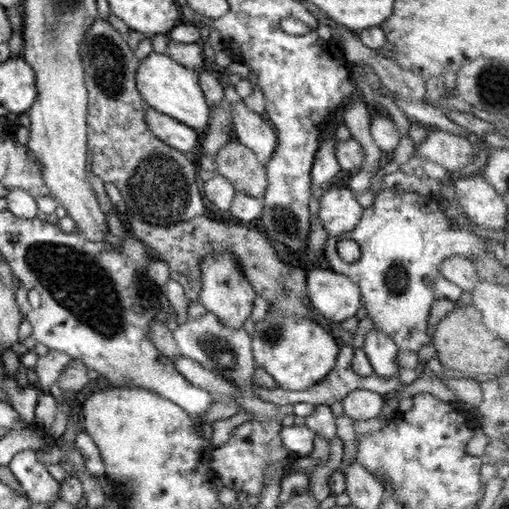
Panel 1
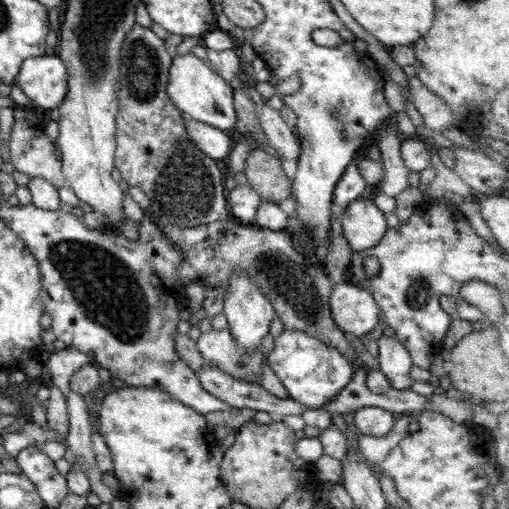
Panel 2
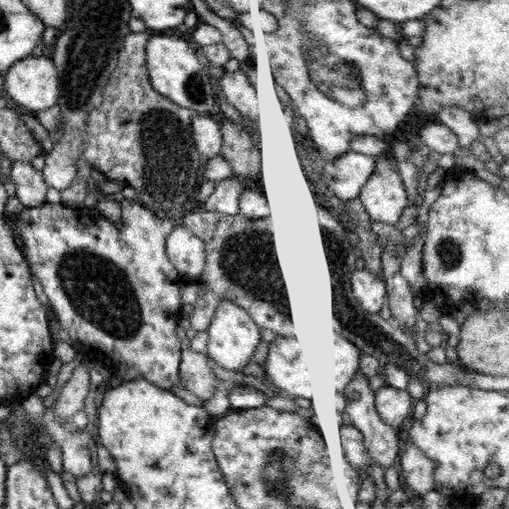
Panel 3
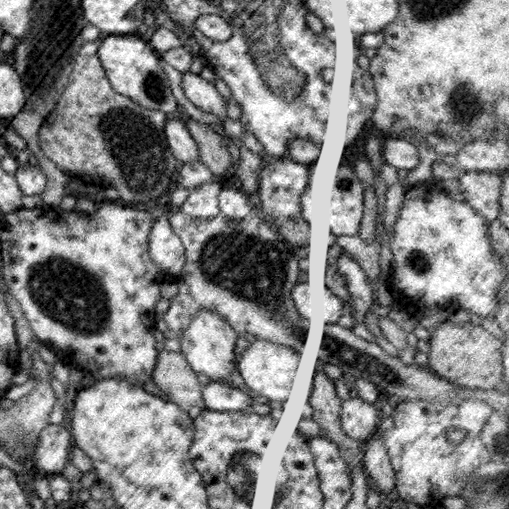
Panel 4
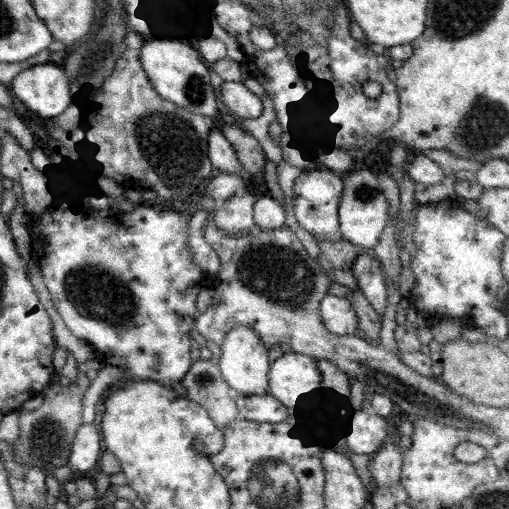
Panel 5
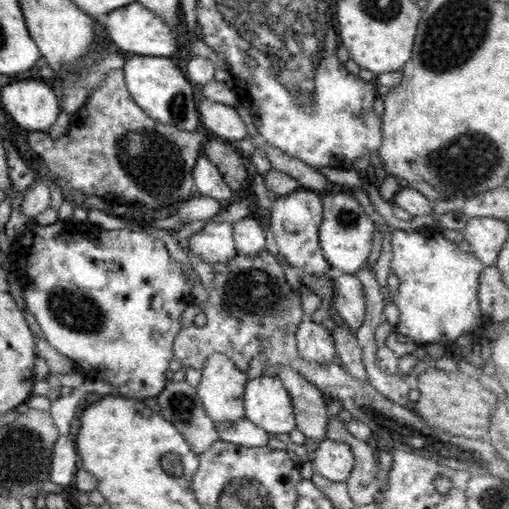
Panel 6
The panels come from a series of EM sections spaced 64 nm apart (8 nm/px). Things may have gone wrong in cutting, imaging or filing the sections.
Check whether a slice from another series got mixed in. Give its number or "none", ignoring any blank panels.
none

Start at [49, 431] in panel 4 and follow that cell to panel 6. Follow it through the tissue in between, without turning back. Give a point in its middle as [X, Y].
[64, 454]

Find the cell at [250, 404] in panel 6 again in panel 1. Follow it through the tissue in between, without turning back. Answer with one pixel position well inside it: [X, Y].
[296, 352]

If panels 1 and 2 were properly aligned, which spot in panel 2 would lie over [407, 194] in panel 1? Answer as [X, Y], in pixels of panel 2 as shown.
[433, 214]

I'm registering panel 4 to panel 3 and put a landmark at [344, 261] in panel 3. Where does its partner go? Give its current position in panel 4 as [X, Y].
[286, 271]

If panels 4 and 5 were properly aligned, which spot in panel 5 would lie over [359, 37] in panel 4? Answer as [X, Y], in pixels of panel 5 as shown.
[389, 49]

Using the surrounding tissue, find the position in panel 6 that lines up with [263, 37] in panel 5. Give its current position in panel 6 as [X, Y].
[252, 59]

